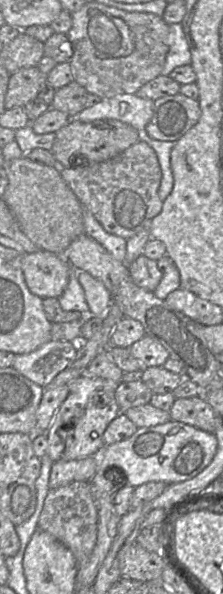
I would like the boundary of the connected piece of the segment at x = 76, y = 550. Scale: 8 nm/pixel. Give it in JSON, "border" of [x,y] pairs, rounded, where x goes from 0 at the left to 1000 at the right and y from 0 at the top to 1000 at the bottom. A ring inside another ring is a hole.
{"border":[[[399,810],[323,811],[224,823],[170,875],[170,889],[238,901],[327,931],[350,955],[399,943],[435,912],[439,854]]]}

